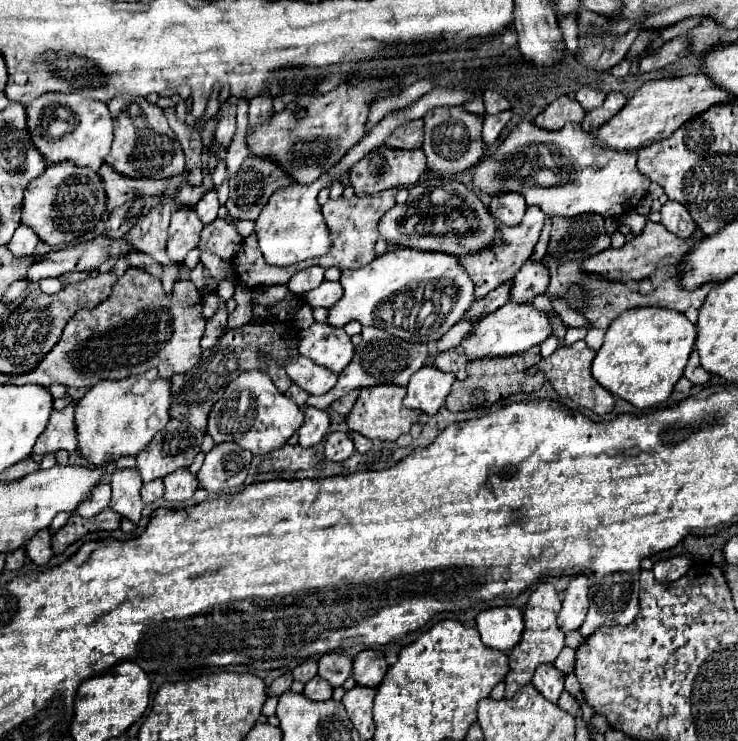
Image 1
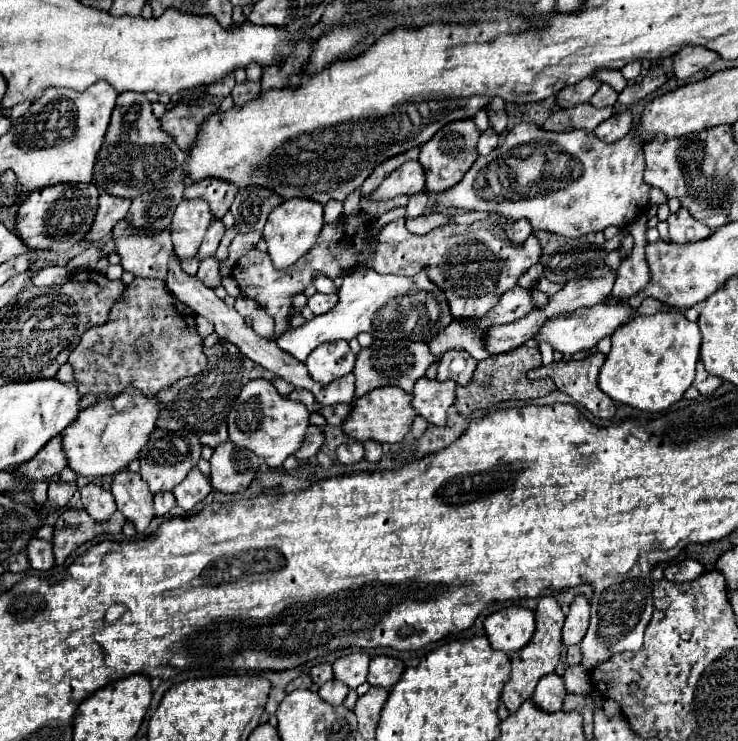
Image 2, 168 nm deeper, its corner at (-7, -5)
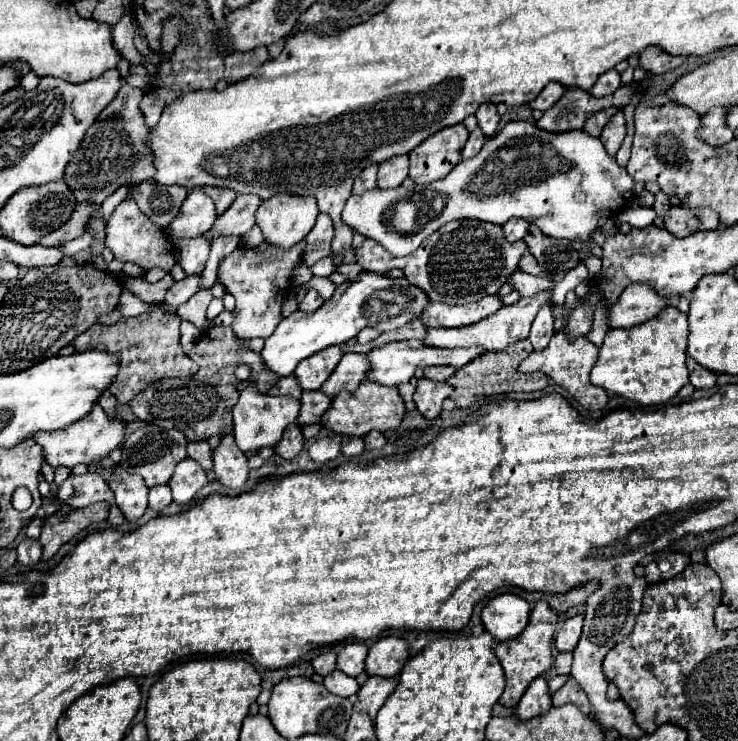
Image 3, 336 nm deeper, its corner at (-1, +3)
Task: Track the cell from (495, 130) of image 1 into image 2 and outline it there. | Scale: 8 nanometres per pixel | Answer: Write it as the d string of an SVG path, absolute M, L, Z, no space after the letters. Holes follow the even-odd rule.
M486 129L486 131L480 135L480 141L478 141L478 153L480 153L480 155L488 155L492 149L496 149L498 139L500 139L500 135L494 133L494 129Z

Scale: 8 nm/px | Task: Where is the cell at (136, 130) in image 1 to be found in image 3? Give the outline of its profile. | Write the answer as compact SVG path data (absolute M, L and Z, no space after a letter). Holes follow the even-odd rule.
M124 83L116 95L116 99L102 109L94 125L86 131L82 145L70 157L70 165L66 165L64 181L70 185L76 201L90 201L94 205L102 205L102 201L112 195L120 185L128 185L130 181L142 183L152 179L154 175L154 157L150 149L146 149L144 139L148 137L148 127L144 123L144 115L138 107L144 91Z

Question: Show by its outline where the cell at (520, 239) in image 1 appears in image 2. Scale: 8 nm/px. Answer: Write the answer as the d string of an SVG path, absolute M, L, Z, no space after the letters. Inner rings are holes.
M396 219L380 231L374 263L368 263L368 267L374 267L378 273L412 275L422 269L422 265L428 265L428 277L446 293L452 315L460 319L488 313L488 309L518 283L520 275L540 261L540 253L540 241L534 233L522 245L516 245L508 239L504 227L490 219L474 225L448 225L428 235L412 235L404 219Z

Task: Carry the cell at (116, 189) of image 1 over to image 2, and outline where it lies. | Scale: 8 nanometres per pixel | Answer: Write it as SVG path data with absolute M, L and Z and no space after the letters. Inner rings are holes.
M100 193L98 213L96 213L94 225L92 225L86 239L88 241L98 241L98 239L106 237L114 229L114 225L124 219L130 203L132 201L120 201L120 197L108 197L108 193Z

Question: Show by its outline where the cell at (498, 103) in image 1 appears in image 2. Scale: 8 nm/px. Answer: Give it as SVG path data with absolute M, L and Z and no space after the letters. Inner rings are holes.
M488 111L488 117L490 117L490 127L492 127L496 133L504 133L506 123L508 123L506 111Z

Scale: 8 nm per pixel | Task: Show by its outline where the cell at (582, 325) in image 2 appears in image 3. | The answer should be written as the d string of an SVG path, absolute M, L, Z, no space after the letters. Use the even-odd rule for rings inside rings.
M634 283L626 287L620 299L610 307L610 327L632 327L656 317L668 307L664 297L658 297L650 285Z

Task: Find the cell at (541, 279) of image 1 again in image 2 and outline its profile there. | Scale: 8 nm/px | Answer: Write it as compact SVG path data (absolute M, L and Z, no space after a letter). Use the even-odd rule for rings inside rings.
M516 285L514 289L504 293L504 297L500 297L498 305L494 309L490 309L488 315L484 315L482 319L470 319L470 321L480 323L484 327L486 325L502 325L502 323L518 321L518 319L526 317L526 313L532 313L534 309L536 309L536 303L532 299L532 291Z

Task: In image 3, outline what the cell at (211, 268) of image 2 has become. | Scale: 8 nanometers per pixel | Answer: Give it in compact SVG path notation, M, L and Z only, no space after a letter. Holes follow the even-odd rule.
M186 277L182 281L176 281L166 293L166 303L174 307L186 303L198 291L198 283L200 283L200 277Z

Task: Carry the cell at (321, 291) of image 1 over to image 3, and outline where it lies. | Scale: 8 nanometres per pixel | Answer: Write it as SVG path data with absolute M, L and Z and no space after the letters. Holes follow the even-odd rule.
M310 289L310 291L306 293L306 297L298 303L298 311L310 313L310 311L316 311L318 307L322 307L322 303L324 303L324 299L322 299L314 289Z

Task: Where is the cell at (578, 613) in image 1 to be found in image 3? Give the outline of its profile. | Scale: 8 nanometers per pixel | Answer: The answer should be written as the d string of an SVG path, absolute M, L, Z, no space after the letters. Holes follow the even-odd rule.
M574 615L568 621L564 621L562 627L558 629L556 639L554 639L556 651L560 651L560 653L574 651L574 647L578 645L580 633L582 633L582 615Z

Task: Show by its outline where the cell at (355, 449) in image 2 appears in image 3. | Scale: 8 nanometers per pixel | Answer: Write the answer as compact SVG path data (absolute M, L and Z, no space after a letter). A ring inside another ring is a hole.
M342 437L342 453L348 457L360 455L364 451L364 437Z

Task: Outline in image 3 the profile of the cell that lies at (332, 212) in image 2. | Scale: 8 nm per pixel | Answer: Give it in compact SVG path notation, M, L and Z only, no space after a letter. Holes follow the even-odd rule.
M320 213L314 229L304 239L306 241L306 257L304 257L304 263L308 267L312 267L322 257L332 255L332 249L330 249L332 237L334 237L334 223L332 223L332 219L328 215Z

